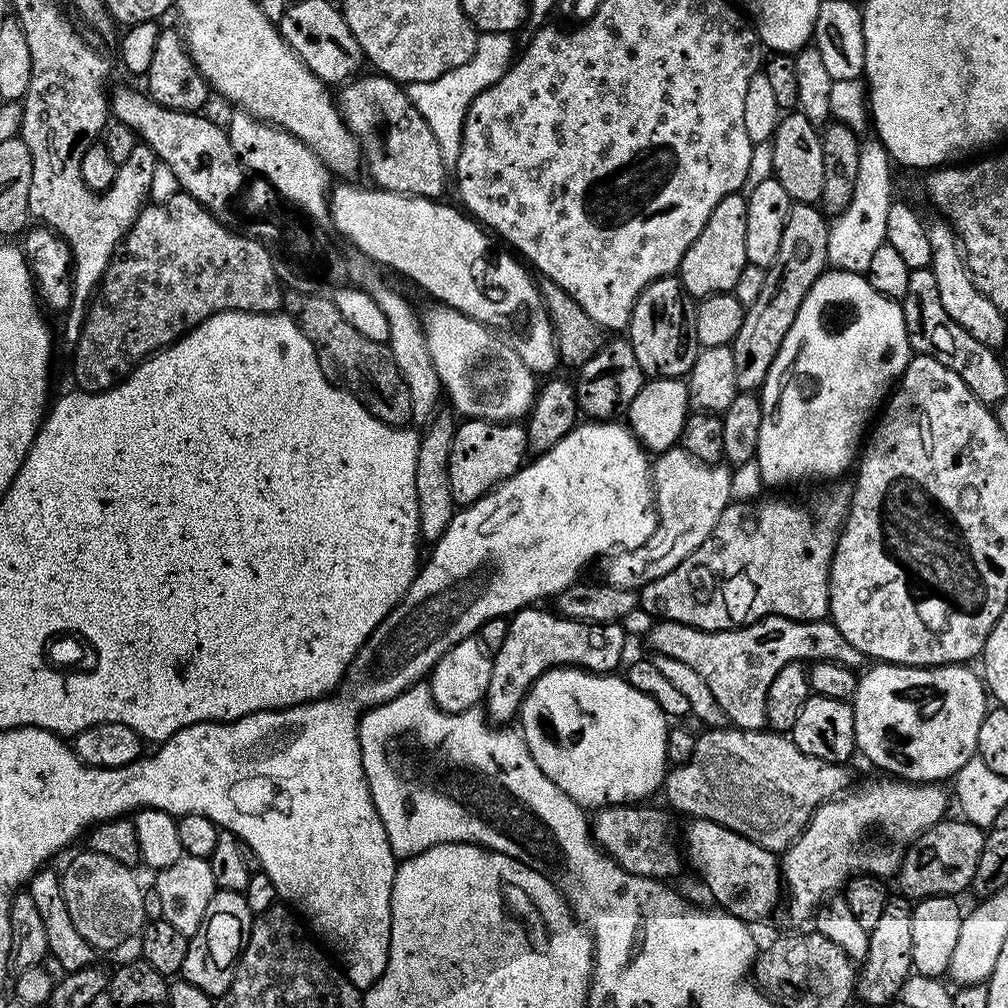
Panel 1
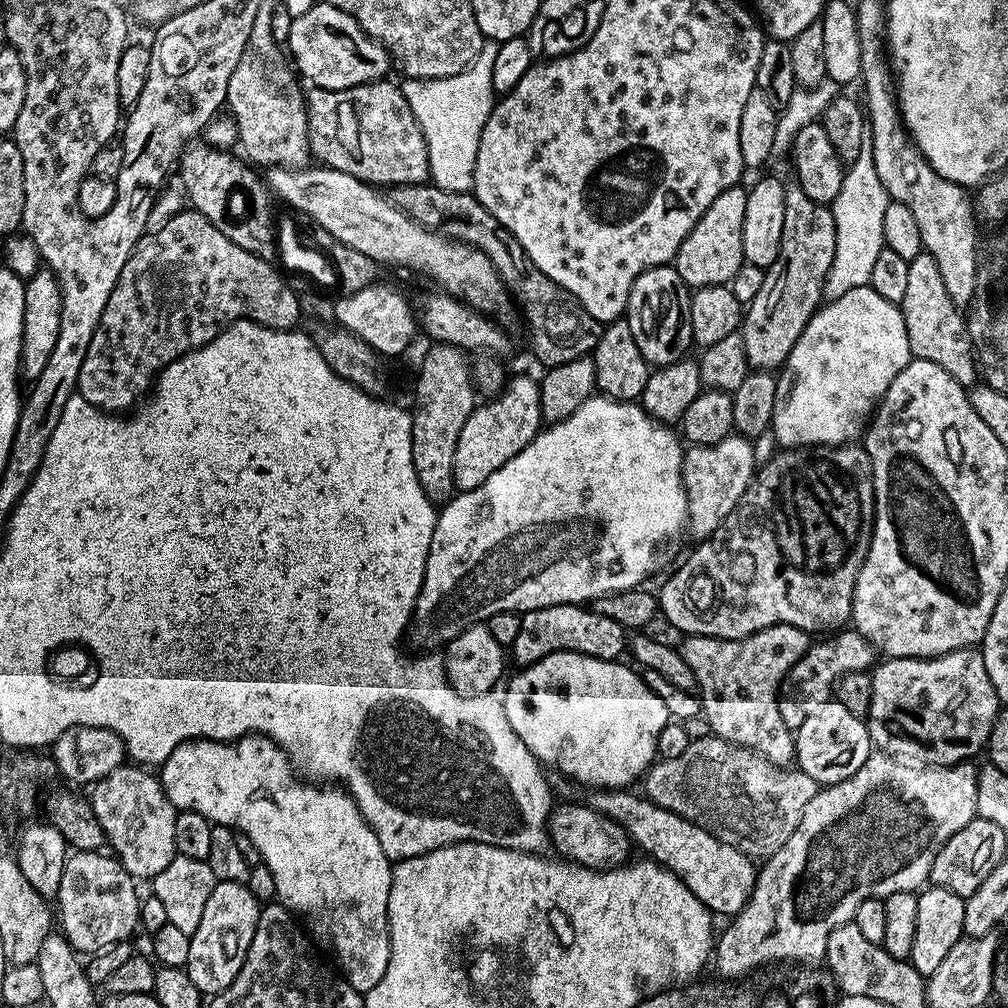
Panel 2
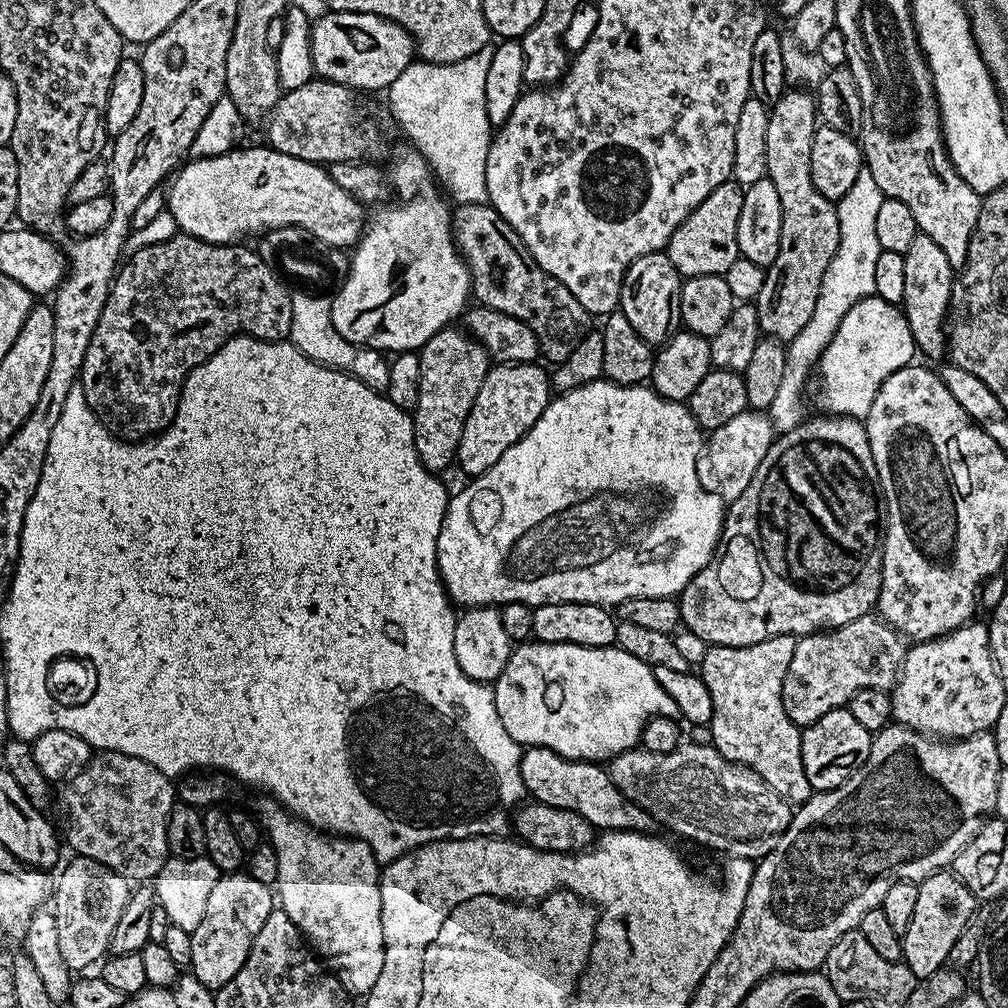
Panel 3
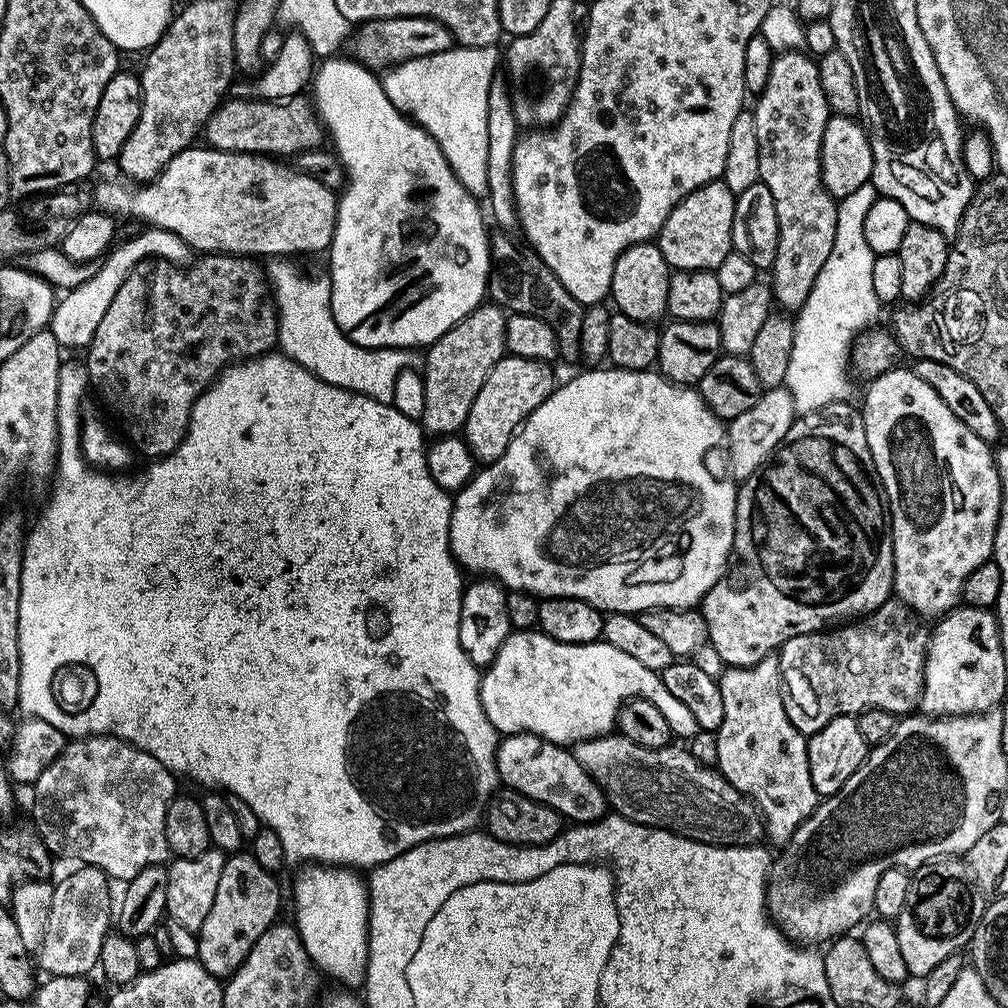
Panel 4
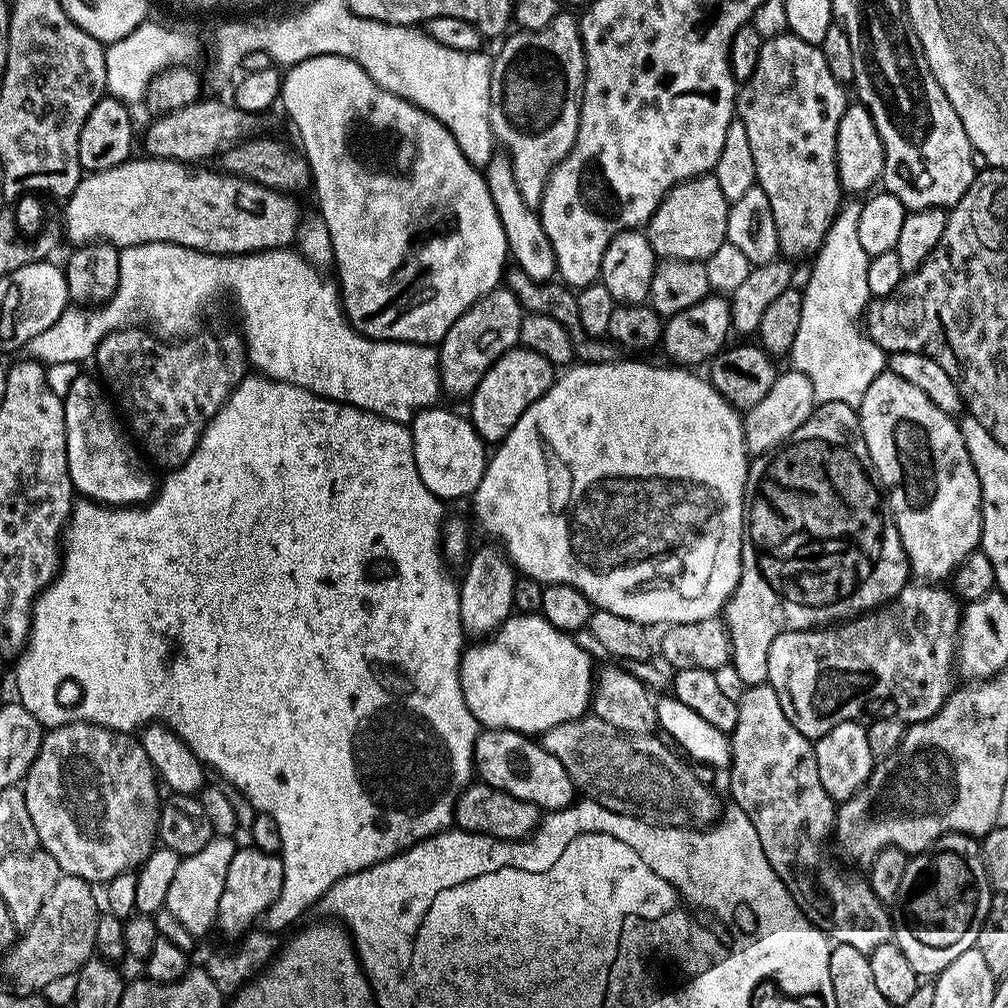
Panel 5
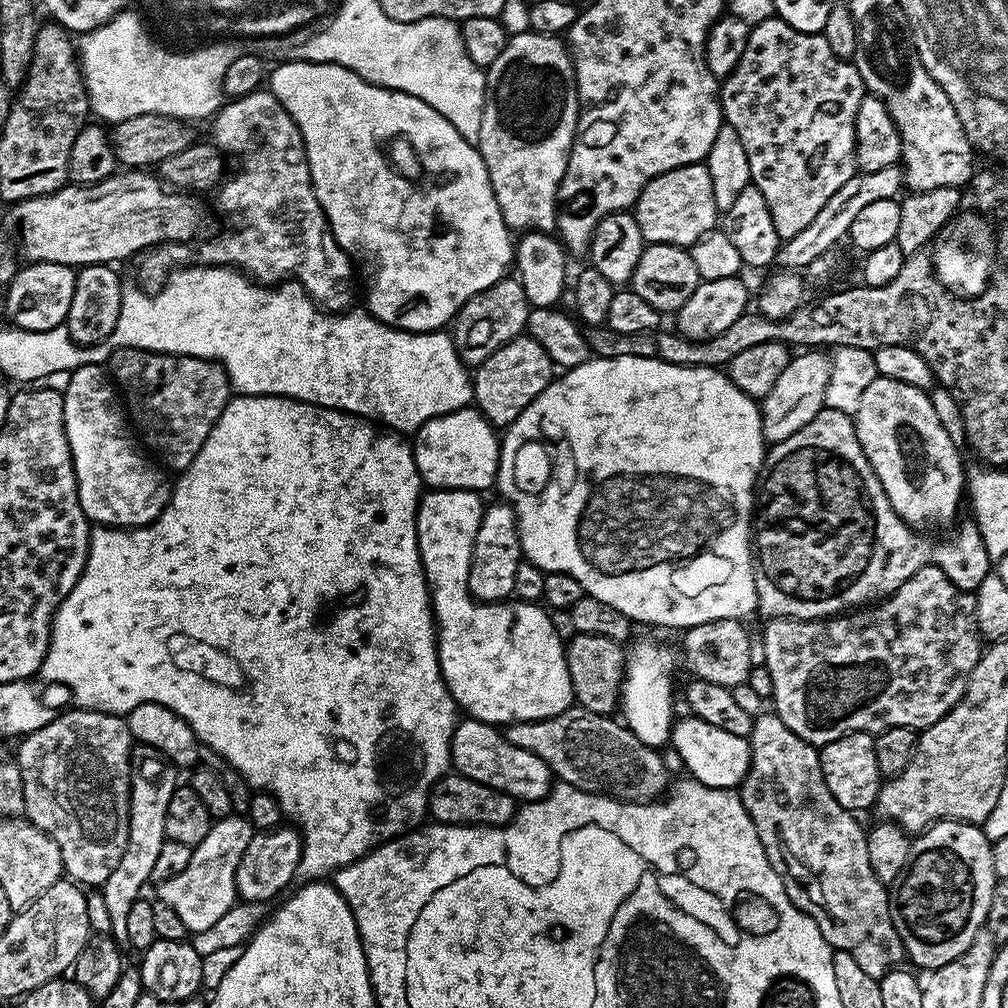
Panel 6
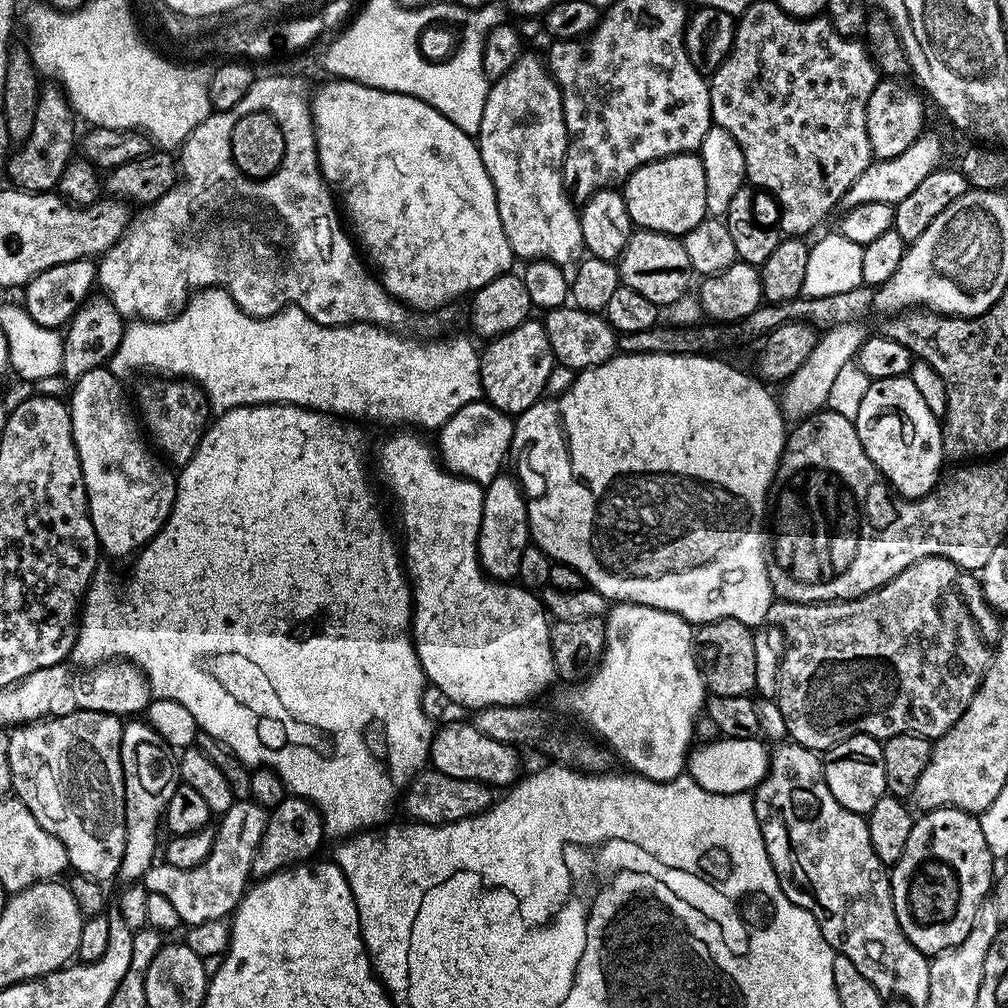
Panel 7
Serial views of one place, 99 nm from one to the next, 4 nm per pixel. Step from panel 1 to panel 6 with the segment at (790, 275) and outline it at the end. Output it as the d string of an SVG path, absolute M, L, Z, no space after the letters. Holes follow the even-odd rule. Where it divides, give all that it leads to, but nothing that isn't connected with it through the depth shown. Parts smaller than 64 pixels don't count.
M773 14L768 20L763 20L757 24L751 25L748 29L748 41L746 50L742 50L742 58L738 66L729 76L723 77L720 84L720 110L722 113L723 123L734 126L738 133L738 139L742 141L742 147L746 149L746 158L750 162L750 174L752 175L751 183L758 190L762 190L762 198L766 198L766 206L770 206L770 218L774 218L774 230L778 230L781 241L794 238L794 234L799 234L801 230L806 230L810 222L814 222L818 210L826 206L826 202L840 189L850 182L850 178L856 175L858 169L856 166L856 119L858 118L858 106L866 94L862 74L858 74L855 63L852 60L843 60L830 50L830 42L818 32L803 32L794 30L779 16Z

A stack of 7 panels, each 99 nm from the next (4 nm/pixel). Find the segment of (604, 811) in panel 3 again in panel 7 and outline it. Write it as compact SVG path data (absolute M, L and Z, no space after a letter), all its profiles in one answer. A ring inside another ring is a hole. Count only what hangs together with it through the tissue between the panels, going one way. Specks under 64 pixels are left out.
M456 720L453 724L444 724L441 728L439 725L435 729L428 758L435 771L450 774L450 778L466 778L489 786L511 786L521 775L520 756L516 752L519 751L513 745L486 738L486 734L482 734L482 730L478 730L475 723L463 724Z

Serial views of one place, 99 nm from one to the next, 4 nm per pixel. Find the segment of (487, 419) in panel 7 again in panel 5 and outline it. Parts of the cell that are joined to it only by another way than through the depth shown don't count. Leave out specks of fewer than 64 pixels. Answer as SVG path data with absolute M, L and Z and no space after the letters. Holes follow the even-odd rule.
M423 408L410 421L414 460L426 488L436 497L451 502L454 498L465 499L475 492L485 473L488 450L467 417L439 408Z

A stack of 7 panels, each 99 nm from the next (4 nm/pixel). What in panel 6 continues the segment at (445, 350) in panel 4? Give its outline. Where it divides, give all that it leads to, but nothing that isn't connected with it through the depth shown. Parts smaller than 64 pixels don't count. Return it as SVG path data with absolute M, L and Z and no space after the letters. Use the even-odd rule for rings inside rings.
M505 278L494 282L486 290L474 294L464 305L460 307L460 313L450 325L450 335L462 362L469 369L480 367L494 350L506 346L514 337L521 335L528 327L528 313L530 305L522 285L516 278Z

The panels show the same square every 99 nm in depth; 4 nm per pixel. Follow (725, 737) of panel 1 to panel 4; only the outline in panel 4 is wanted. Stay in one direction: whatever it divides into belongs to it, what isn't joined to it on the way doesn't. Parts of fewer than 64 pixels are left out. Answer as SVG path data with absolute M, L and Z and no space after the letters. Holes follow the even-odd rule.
M619 734L596 736L593 740L584 740L575 745L574 751L582 770L598 782L608 800L609 809L617 816L625 816L635 824L646 824L650 828L666 828L697 840L703 844L754 844L765 835L764 821L759 808L744 796L725 776L721 776L715 767L707 768L699 764L684 748L669 746L650 750L630 742L630 738Z

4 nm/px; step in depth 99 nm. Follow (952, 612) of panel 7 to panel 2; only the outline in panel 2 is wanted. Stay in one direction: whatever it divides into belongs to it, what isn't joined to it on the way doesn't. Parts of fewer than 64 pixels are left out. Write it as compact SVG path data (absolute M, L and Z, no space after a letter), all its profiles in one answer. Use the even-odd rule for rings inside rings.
M840 630L827 638L811 645L798 662L786 675L780 684L780 697L778 698L778 714L782 714L782 722L793 730L802 726L818 706L822 706L827 700L833 699L836 684L846 674L851 672L866 672L873 667L874 649L872 644L862 634L855 630Z

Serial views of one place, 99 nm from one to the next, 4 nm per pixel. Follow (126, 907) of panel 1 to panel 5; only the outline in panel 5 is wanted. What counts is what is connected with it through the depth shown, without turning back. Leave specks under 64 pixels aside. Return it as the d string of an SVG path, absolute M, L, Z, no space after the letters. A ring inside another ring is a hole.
M61 875L54 890L50 890L50 898L42 902L38 918L34 918L32 925L23 929L19 939L3 953L4 972L14 983L24 987L21 989L44 990L40 988L62 979L63 976L71 977L80 971L87 960L93 959L96 951L94 930L98 909L92 888L93 885L87 880Z

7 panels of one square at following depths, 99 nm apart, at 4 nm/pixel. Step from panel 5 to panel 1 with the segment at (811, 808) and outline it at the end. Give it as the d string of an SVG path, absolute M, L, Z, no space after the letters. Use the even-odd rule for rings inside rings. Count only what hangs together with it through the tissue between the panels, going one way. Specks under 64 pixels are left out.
M764 616L753 624L745 624L739 628L727 628L721 632L703 632L701 628L686 626L682 622L660 620L653 623L652 629L649 630L646 637L646 643L653 648L656 656L678 658L678 662L686 662L686 666L693 668L706 681L706 686L710 686L718 706L722 706L725 719L731 725L746 730L760 730L767 725L766 690L770 690L770 682L774 682L774 678L777 676L778 670L782 670L782 666L797 662L837 660L838 663L845 664L847 668L860 670L866 664L862 650L854 650L854 646L850 646L850 642L846 642L842 630L838 630L838 626L834 626L831 619L828 618L791 620L785 616Z

